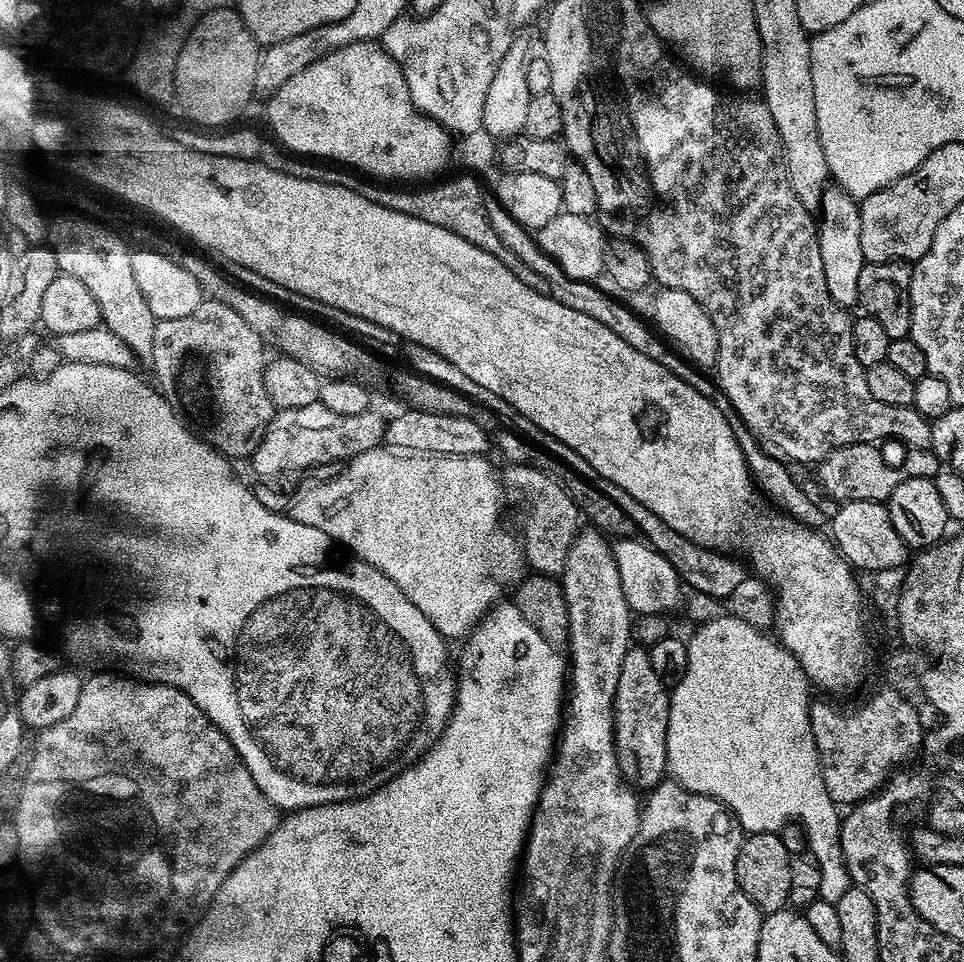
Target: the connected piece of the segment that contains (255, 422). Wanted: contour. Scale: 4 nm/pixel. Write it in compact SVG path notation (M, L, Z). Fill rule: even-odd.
M204 298L183 318L166 318L156 322L150 357L152 372L156 375L154 384L194 436L233 462L247 461L254 450L258 450L274 415L272 400L263 385L264 352L266 344L256 328L246 326L243 318L230 310L230 306L214 298Z

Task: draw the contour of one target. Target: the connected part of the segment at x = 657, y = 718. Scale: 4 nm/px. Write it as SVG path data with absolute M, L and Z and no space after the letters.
M629 647L618 674L618 690L614 694L614 750L620 775L633 789L651 790L665 779L668 770L666 734L670 722L669 685L650 666L648 648Z

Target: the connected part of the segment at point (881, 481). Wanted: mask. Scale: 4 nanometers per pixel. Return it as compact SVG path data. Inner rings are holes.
M847 444L841 448L835 448L825 460L819 461L815 469L816 476L820 479L820 488L835 502L846 500L879 500L887 501L888 496L906 478L918 478L919 476L939 475L942 465L940 459L930 450L912 450L908 457L901 462L900 468L891 468L884 461L881 449L874 444Z

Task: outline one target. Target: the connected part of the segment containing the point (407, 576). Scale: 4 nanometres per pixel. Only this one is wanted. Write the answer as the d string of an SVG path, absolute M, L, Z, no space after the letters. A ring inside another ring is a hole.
M381 446L374 450L366 450L366 454L358 454L353 460L347 461L339 469L337 476L332 476L329 480L324 480L321 484L316 484L313 488L308 488L297 500L293 499L290 504L290 515L298 522L306 526L315 526L317 530L322 530L331 540L336 541L341 549L347 550L357 560L366 562L374 570L380 570L430 618L434 630L438 630L445 641L463 641L469 631L479 624L481 618L486 613L492 611L493 607L505 599L519 585L526 576L526 561L520 547L520 541L515 535L512 536L500 525L500 507L506 504L506 492L502 487L501 477L498 472L492 469L492 464L488 461L487 455L483 456L426 456L423 454L405 454L399 450L393 450L387 446Z

